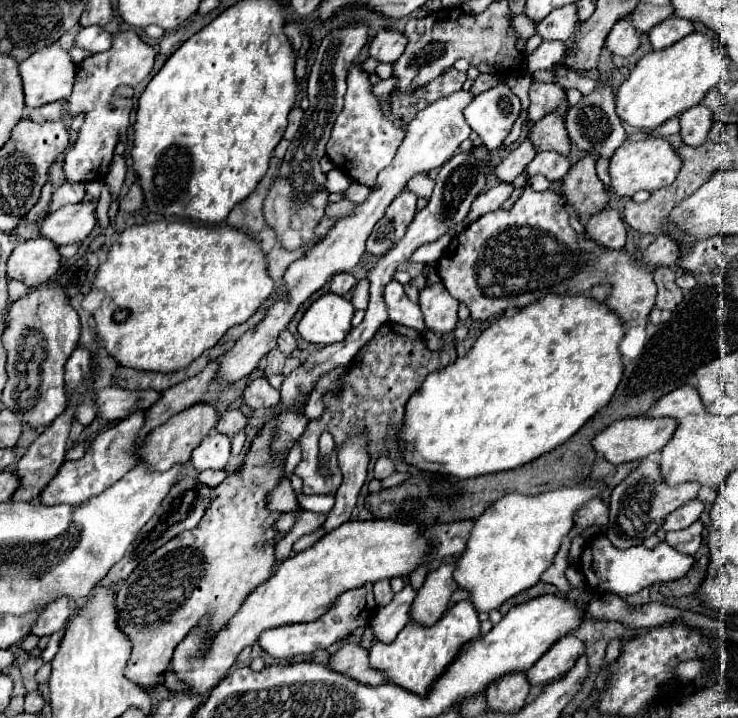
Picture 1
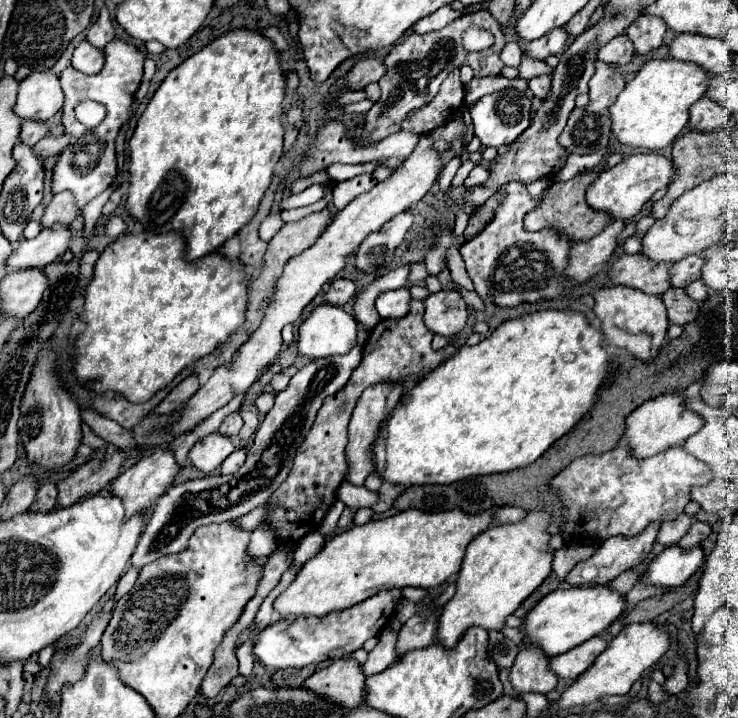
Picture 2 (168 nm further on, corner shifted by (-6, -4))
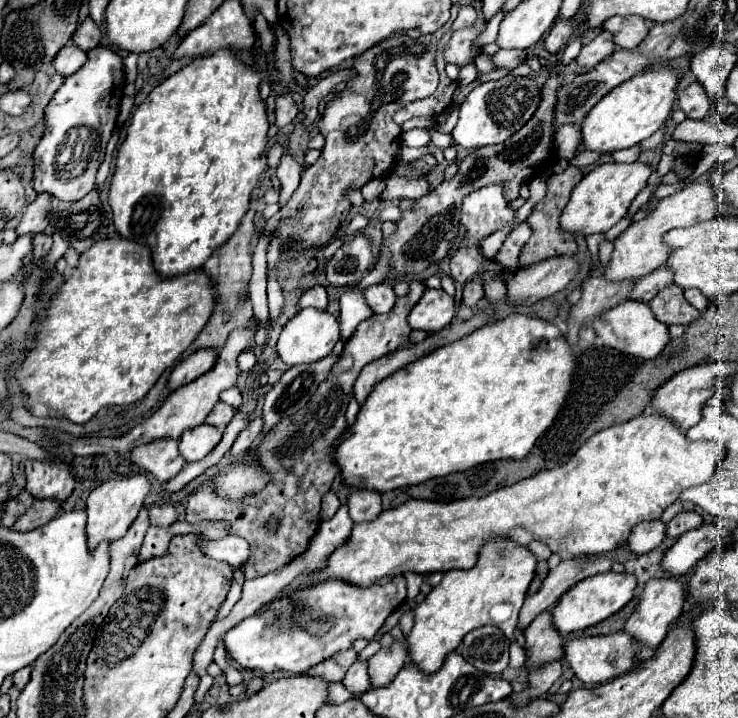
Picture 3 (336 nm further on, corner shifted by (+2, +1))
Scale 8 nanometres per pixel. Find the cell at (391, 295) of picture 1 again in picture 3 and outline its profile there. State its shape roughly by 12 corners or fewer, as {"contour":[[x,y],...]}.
{"contour":[[386,283],[364,289],[374,313],[388,313],[396,293]]}

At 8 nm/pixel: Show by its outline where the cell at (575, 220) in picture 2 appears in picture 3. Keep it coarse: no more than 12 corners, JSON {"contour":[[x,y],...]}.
{"contour":[[568,165],[548,179],[546,197],[528,215],[532,237],[522,265],[578,251],[560,213],[582,179]]}

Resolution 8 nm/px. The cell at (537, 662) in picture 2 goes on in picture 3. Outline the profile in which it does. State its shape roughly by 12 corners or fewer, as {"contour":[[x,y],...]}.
{"contour":[[550,613],[524,631],[524,669],[562,659],[562,637]]}

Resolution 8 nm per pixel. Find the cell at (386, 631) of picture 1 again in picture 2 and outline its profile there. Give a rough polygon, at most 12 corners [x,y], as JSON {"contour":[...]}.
{"contour":[[382,630],[362,664],[364,676],[380,674],[396,660],[396,634]]}

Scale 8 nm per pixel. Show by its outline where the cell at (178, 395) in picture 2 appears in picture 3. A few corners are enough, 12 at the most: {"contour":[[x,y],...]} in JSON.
{"contour":[[214,349],[192,353],[170,375],[168,391],[192,383],[216,361]]}

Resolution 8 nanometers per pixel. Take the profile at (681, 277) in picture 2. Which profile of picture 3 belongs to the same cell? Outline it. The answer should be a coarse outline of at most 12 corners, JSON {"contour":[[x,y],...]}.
{"contour":[[672,269],[656,271],[636,279],[630,299],[650,301],[672,283]]}

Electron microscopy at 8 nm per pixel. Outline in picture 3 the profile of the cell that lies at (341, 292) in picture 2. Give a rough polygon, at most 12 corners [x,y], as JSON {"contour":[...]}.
{"contour":[[324,285],[308,289],[300,307],[326,309],[328,293]]}

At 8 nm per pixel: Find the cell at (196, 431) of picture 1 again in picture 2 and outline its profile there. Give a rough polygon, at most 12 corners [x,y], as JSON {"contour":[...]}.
{"contour":[[168,450],[112,482],[124,520],[152,508],[180,472]]}

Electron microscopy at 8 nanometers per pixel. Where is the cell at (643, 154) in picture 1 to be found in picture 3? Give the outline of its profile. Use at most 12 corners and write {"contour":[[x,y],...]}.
{"contour":[[600,163],[574,187],[562,229],[606,233],[646,185],[648,163]]}

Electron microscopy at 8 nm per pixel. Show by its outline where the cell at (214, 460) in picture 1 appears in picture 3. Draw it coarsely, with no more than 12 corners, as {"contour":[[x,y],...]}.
{"contour":[[198,425],[180,437],[180,455],[204,459],[222,439],[220,429]]}

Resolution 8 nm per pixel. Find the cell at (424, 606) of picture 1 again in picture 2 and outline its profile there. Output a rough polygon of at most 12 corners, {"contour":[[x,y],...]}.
{"contour":[[414,616],[398,632],[396,656],[430,646],[438,616]]}

